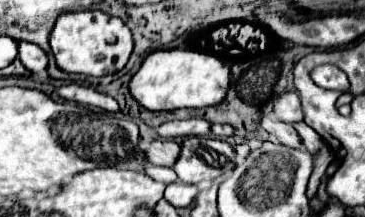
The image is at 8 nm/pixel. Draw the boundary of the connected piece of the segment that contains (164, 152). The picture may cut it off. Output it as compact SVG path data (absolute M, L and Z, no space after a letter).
M153 141L145 151L145 159L153 165L173 167L173 163L179 157L179 151L181 151L181 147L175 141Z

